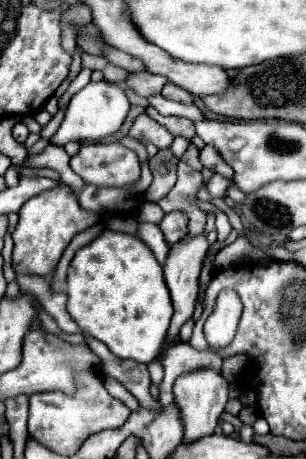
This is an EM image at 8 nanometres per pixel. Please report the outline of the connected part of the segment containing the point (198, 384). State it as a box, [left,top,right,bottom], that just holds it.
[174,369,230,443]

